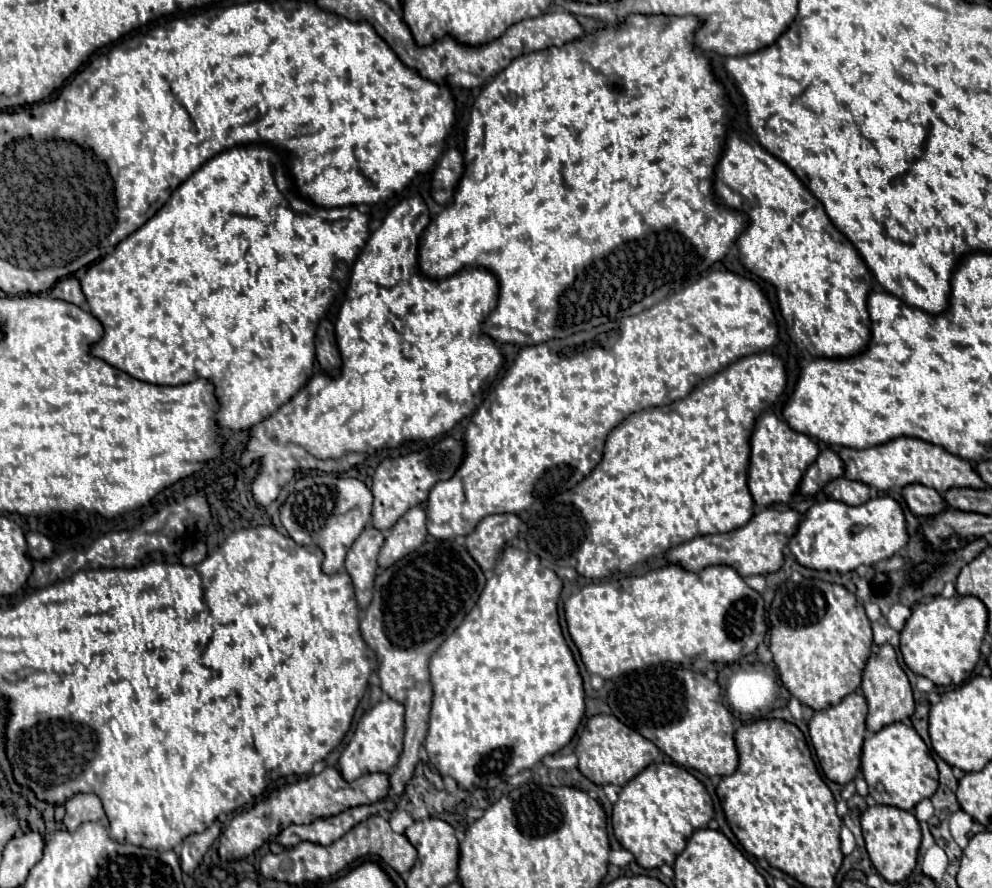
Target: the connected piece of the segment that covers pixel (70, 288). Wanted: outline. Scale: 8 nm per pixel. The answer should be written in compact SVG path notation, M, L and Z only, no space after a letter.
M66 277L62 281L58 281L54 287L52 287L52 297L54 299L62 299L66 303L72 303L72 305L78 305L80 309L88 309L86 305L86 299L84 299L84 293L80 289L80 283L78 279L74 277Z

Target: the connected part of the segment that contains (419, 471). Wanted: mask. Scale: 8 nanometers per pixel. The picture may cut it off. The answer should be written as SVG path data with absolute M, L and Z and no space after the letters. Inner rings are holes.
M446 437L440 443L428 445L428 447L422 451L416 451L416 453L408 453L404 457L386 459L378 465L374 479L372 479L372 495L374 495L372 527L378 527L378 531L388 531L410 507L424 503L430 489L434 487L434 483L450 479L464 459L464 441L462 439Z

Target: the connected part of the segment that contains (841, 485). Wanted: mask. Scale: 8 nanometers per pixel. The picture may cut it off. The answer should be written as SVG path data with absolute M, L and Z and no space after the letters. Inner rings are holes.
M846 477L832 479L826 487L824 493L828 499L842 501L846 505L862 505L870 499L870 487L862 481L850 481Z

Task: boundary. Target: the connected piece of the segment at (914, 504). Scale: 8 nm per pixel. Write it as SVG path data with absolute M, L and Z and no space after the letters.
M918 483L906 485L904 491L902 491L902 497L904 497L908 509L914 515L920 515L920 517L938 515L946 509L946 503L944 503L942 495L936 489L926 487L926 485L918 485Z

